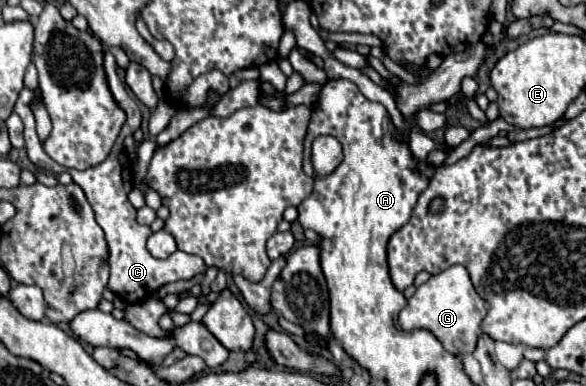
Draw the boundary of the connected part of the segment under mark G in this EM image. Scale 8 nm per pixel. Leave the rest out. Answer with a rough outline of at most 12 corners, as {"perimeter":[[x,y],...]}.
{"perimeter":[[463,266],[431,276],[399,312],[447,352],[475,350],[487,314]]}

